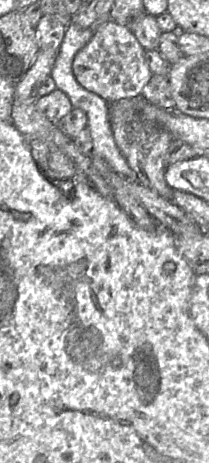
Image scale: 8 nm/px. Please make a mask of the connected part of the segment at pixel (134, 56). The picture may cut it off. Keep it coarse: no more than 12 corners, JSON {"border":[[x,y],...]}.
{"border":[[99,24],[73,74],[108,103],[139,96],[152,72],[132,32]]}

